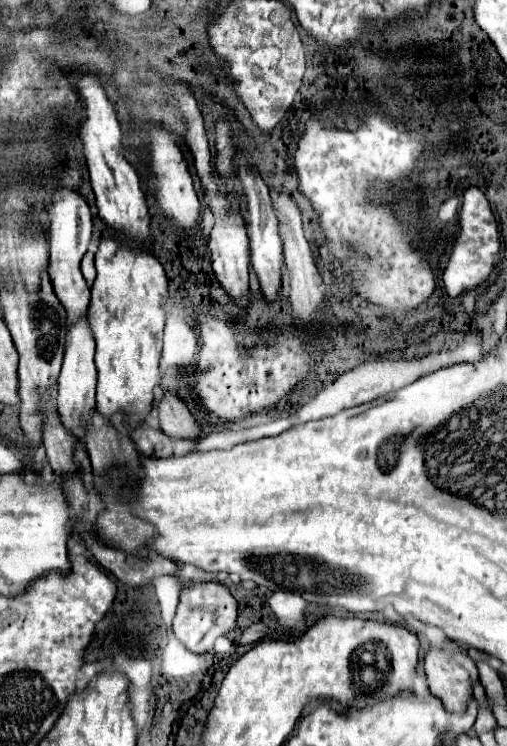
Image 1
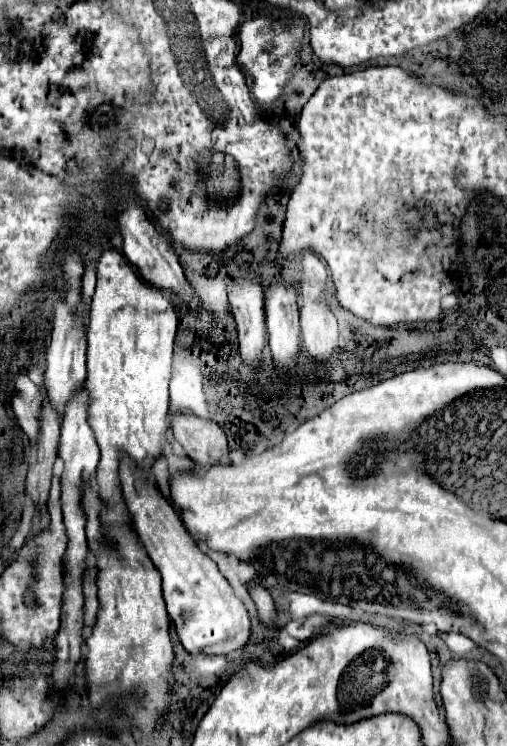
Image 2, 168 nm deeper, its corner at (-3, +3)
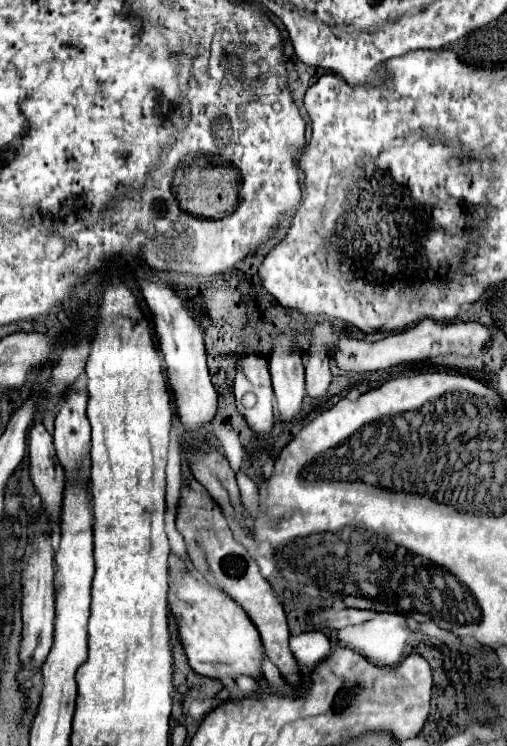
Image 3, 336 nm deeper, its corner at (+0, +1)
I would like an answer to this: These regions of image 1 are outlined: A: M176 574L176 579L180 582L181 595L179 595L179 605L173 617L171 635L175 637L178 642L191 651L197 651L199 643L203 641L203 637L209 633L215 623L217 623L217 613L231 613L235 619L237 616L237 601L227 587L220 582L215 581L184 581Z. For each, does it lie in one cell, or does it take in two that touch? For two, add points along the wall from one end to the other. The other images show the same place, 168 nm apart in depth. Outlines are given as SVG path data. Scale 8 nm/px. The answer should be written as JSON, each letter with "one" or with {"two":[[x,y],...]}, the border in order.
{"A":"one"}

